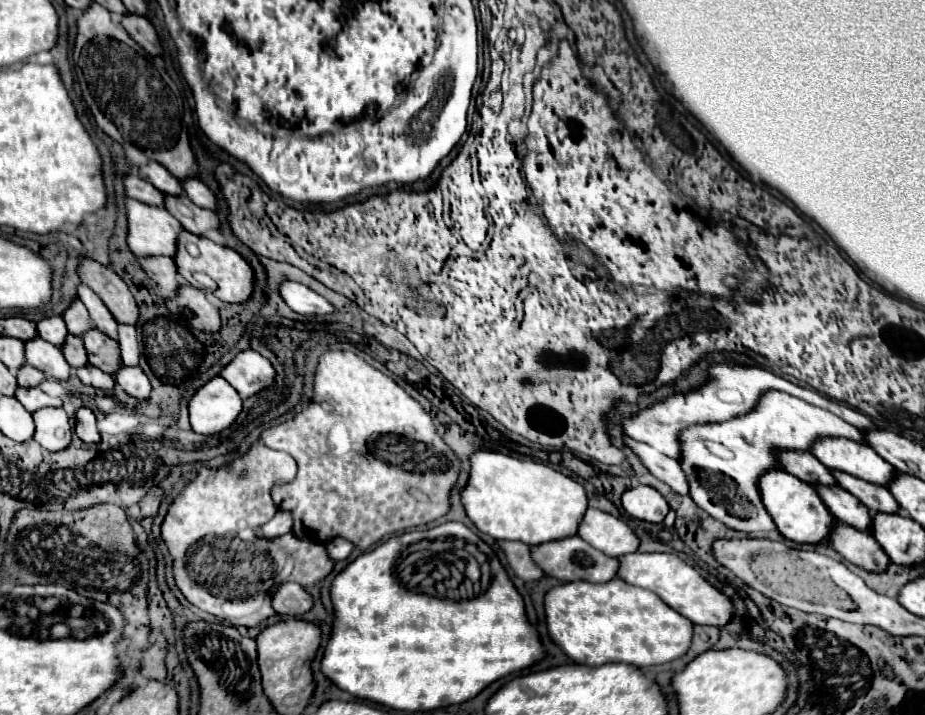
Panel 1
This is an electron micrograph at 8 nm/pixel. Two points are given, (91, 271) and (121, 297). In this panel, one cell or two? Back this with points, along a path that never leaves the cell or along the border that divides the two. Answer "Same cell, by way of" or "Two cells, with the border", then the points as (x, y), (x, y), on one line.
Same cell, by way of (110, 297)

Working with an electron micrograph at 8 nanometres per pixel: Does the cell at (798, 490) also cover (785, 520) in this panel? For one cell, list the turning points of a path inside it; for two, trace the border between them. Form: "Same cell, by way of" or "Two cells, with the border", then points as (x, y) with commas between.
Same cell, by way of (794, 503)

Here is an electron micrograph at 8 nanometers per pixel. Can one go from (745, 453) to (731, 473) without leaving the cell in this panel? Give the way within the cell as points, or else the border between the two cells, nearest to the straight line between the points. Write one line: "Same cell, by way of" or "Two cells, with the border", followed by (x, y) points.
Same cell, by way of (738, 466)

